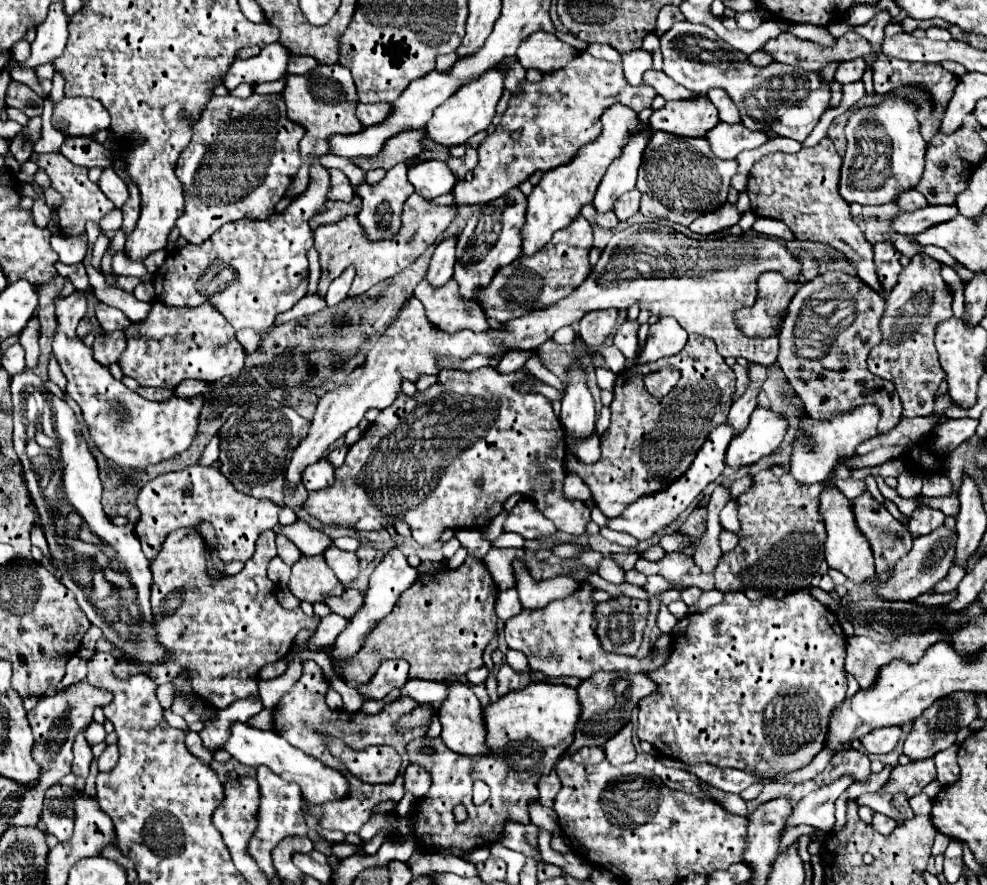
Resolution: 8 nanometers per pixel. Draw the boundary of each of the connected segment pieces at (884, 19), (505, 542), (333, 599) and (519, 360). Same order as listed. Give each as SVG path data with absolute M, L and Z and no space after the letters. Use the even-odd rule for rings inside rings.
M884 10L884 12L878 12L868 24L864 24L864 26L854 26L852 30L854 32L858 32L860 36L864 36L870 44L874 42L876 46L874 48L878 48L878 44L884 40L884 26L890 22L890 14Z
M506 532L506 534L502 534L496 542L494 542L494 546L498 546L498 548L524 548L524 544L526 544L526 538L522 538L520 534L510 534L510 532Z
M344 590L342 596L330 596L330 600L324 600L332 612L344 616L344 618L350 618L354 616L354 612L358 612L360 604L364 602L364 596L358 592L358 590Z
M508 352L508 354L504 354L504 358L502 358L500 364L496 366L496 370L498 370L500 374L518 372L518 370L522 370L526 358L528 358L528 352Z

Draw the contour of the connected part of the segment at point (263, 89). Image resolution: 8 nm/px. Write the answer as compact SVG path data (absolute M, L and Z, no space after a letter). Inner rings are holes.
M276 80L276 82L264 82L254 86L256 94L280 94L284 88L284 80Z

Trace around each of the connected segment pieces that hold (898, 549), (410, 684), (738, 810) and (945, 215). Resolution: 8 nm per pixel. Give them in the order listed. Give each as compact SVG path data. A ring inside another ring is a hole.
M870 490L862 492L852 500L854 516L858 528L870 538L876 572L890 572L890 568L912 548L910 532L886 510L884 504L878 504Z
M406 680L402 686L402 696L414 696L420 704L438 706L444 700L444 682L430 680Z
M702 782L702 788L710 788L712 796L714 796L716 800L722 800L722 804L724 804L726 811L739 816L747 816L748 810L746 802L741 796L738 796L738 794L722 792L722 790L714 788L714 786L710 786L710 784L706 784L706 782Z
M956 204L952 206L926 206L918 212L902 212L898 216L892 218L892 228L900 234L920 234L928 228L932 228L934 224L952 220L954 216L958 216L958 208Z

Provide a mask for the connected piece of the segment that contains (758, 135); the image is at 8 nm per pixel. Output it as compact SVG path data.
M718 122L710 132L706 132L704 138L710 144L712 152L722 160L732 160L742 150L758 148L768 140L766 132L752 132L740 122L738 124Z

